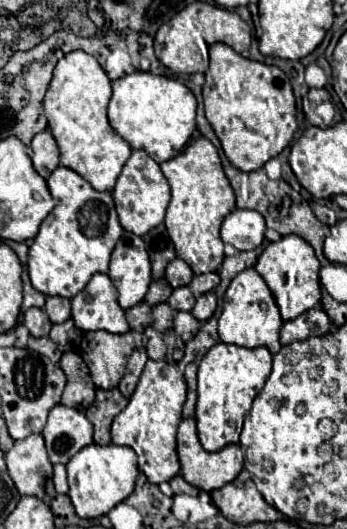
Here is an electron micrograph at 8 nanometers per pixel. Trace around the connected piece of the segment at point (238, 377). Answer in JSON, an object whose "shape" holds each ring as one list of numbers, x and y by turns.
{"shape":[[217,342,199,364,199,398,197,398,197,432,207,452,217,452,227,444,237,444,243,418,251,410,253,398,261,392,271,374,271,352,263,346,241,348,235,344]]}

